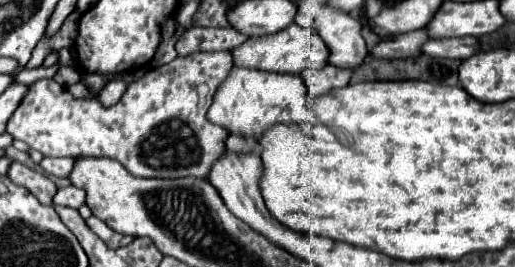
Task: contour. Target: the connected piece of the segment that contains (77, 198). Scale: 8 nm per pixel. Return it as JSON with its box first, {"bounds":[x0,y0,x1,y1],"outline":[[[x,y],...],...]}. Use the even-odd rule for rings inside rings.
{"bounds":[53,185,85,209],"outline":[[[73,185],[63,187],[63,189],[57,191],[53,203],[59,203],[59,205],[67,205],[67,207],[79,209],[81,205],[85,205],[85,191],[83,191],[83,189],[77,189],[77,187],[73,187]]]}

